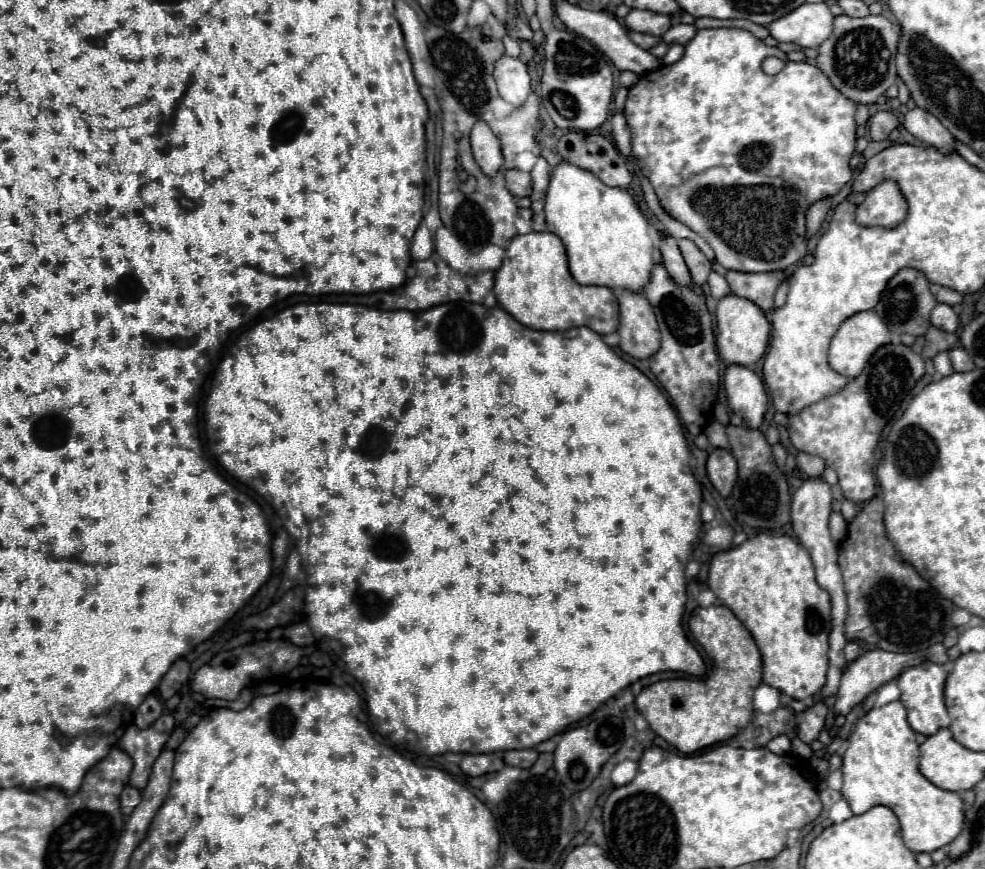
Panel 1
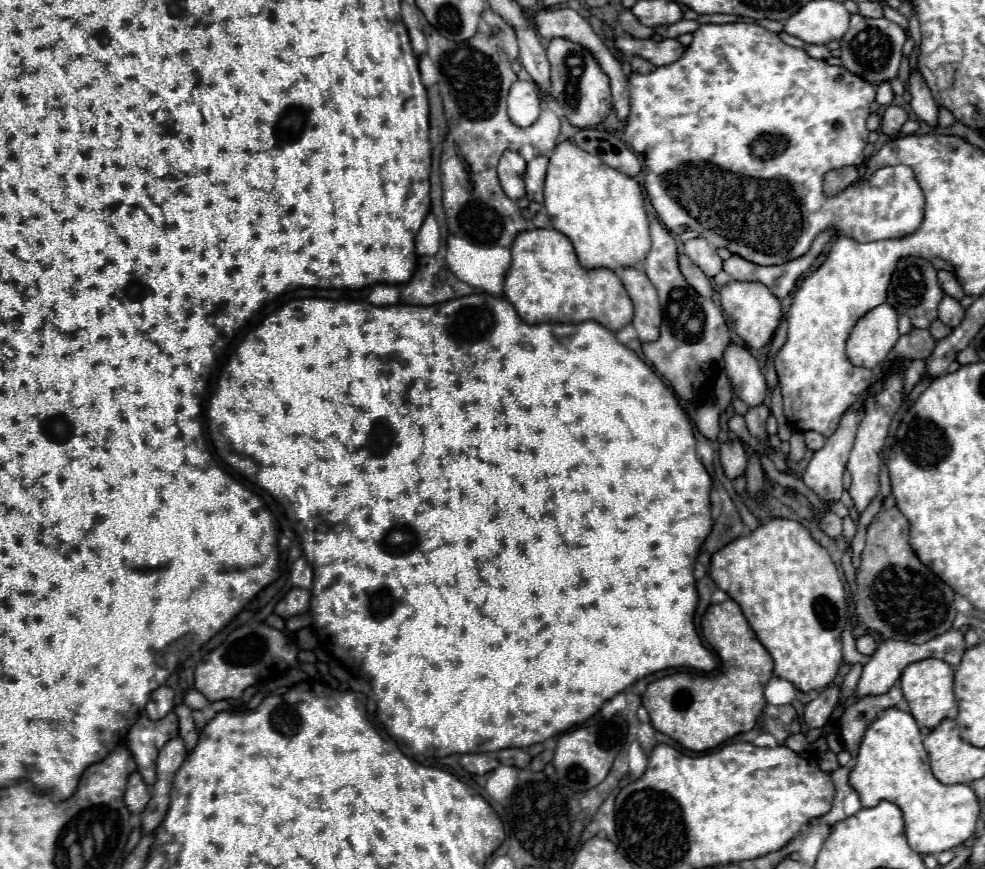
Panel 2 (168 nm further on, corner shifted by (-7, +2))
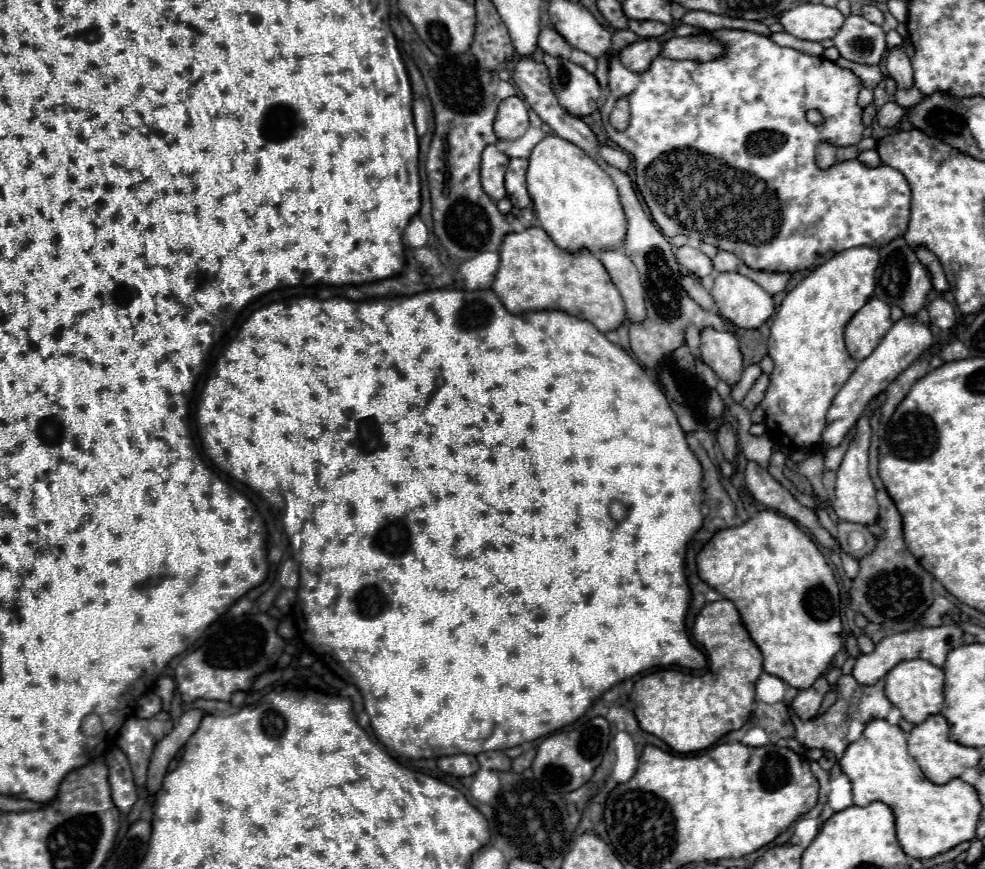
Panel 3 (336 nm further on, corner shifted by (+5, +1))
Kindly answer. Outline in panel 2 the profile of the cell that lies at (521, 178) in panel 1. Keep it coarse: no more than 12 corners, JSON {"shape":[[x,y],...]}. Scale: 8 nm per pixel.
{"shape":[[506,150],[498,162],[498,180],[506,196],[524,192],[524,158]]}

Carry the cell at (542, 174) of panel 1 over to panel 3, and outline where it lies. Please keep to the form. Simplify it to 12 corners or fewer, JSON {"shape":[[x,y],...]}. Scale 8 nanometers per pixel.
{"shape":[[510,159],[506,191],[514,207],[530,207],[528,159]]}

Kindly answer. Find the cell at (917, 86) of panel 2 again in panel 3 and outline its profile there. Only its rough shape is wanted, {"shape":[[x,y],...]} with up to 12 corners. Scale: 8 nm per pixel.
{"shape":[[902,47],[888,51],[886,69],[898,89],[914,87]]}

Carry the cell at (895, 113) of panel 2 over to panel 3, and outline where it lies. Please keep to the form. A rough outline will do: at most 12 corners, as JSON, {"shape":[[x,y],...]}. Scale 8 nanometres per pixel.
{"shape":[[890,101],[878,109],[880,127],[896,127],[904,109]]}

